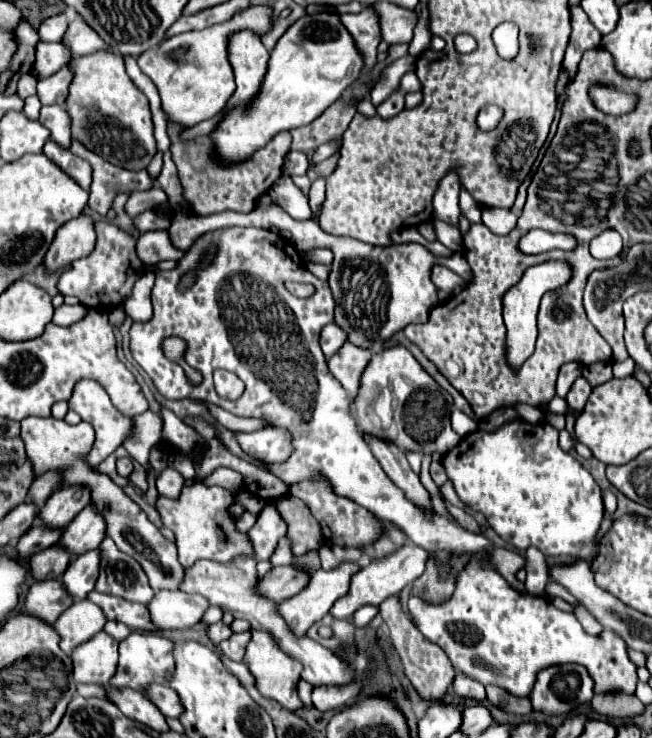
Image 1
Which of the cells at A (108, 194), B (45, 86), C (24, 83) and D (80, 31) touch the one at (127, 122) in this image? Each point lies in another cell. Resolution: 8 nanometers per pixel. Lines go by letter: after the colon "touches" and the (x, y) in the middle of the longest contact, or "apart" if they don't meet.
A: touches (105, 159)
B: touches (68, 84)
C: apart
D: touches (90, 53)

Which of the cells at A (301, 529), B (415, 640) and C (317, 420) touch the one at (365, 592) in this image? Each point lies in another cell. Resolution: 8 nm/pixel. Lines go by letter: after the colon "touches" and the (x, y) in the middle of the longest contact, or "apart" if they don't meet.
A: apart
B: touches (387, 599)
C: touches (420, 547)

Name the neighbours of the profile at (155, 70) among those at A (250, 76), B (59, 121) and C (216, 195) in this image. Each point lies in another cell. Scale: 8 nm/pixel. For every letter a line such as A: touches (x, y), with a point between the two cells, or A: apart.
A: touches (230, 62)
B: apart
C: touches (176, 123)

